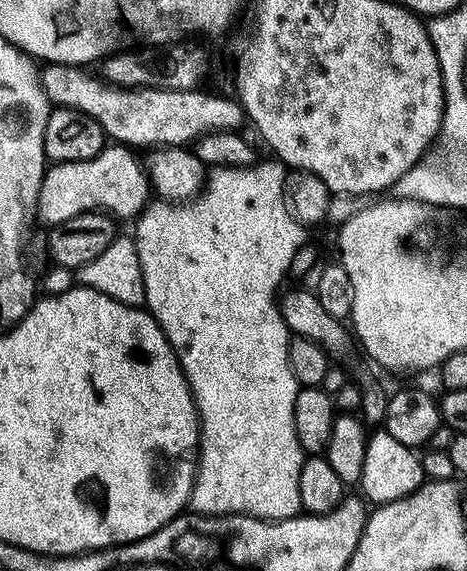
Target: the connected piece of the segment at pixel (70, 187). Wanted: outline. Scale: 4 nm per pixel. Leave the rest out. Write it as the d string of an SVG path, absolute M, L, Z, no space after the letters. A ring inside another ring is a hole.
M106 144L98 154L92 158L75 160L74 162L59 162L50 165L45 171L39 196L37 197L37 209L35 211L38 219L42 218L46 222L46 227L52 228L63 224L72 217L79 217L80 214L96 212L95 210L110 210L113 214L118 214L121 218L136 219L138 215L146 209L151 195L151 178L146 167L136 158L134 151L126 145Z

